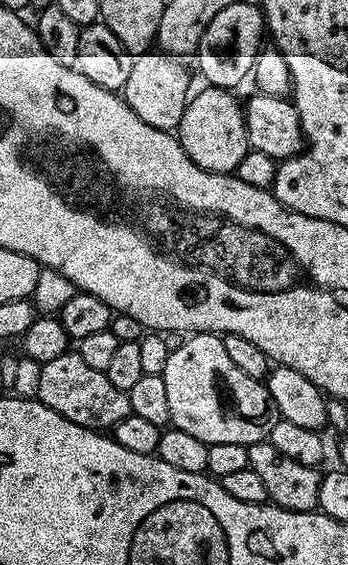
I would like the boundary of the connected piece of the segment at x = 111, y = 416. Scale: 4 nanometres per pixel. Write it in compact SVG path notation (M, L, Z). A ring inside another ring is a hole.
M78 352L54 356L54 360L41 365L36 398L46 404L46 408L54 408L54 412L66 416L66 420L74 420L74 424L82 424L82 428L101 432L111 431L133 413L128 391L114 388L104 371L88 367Z

